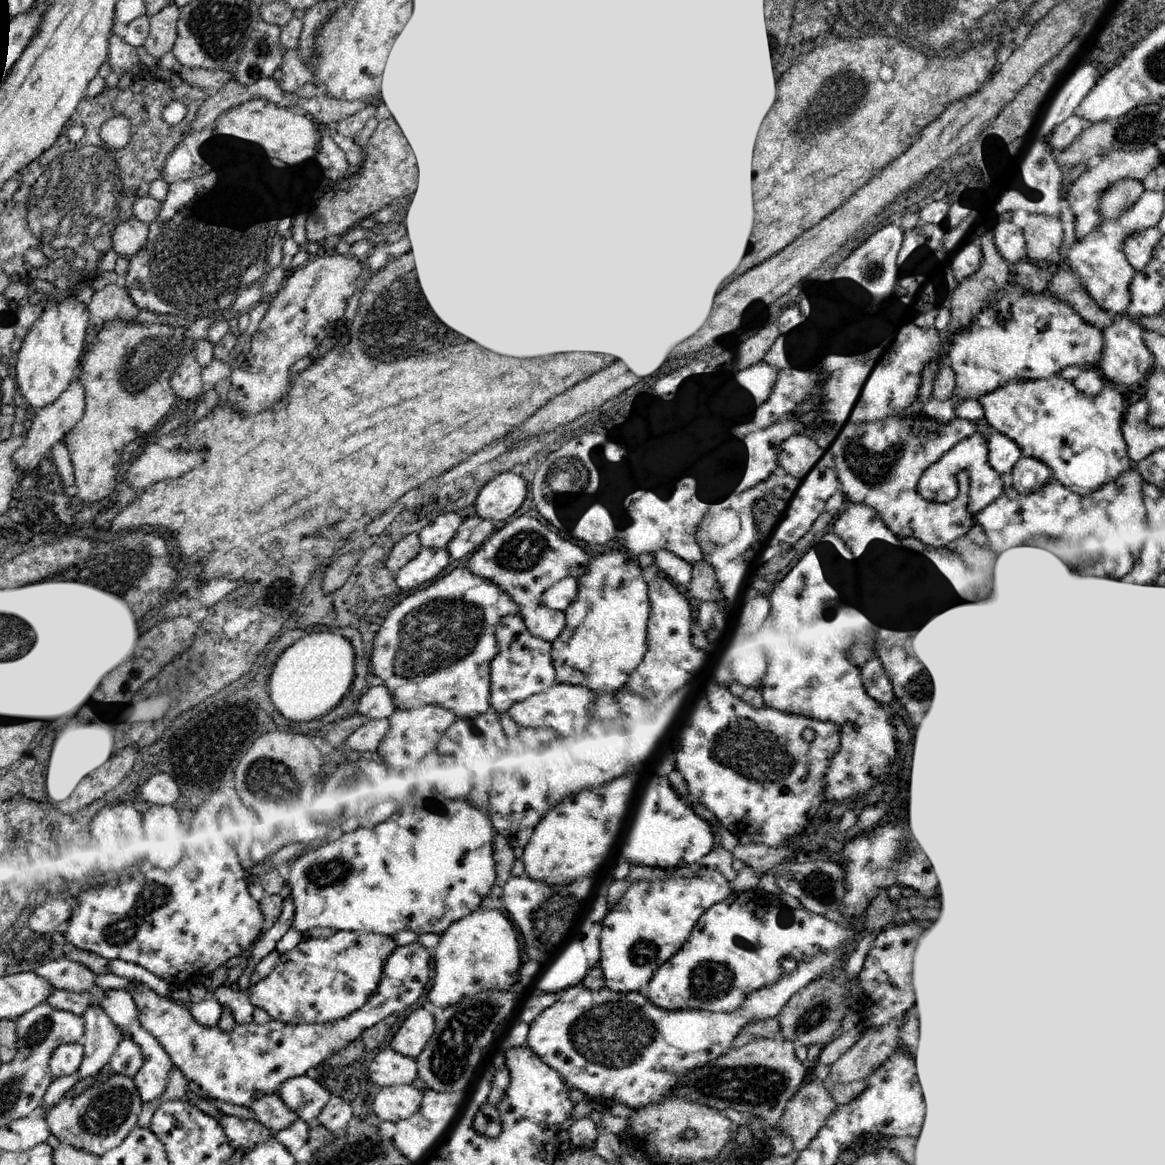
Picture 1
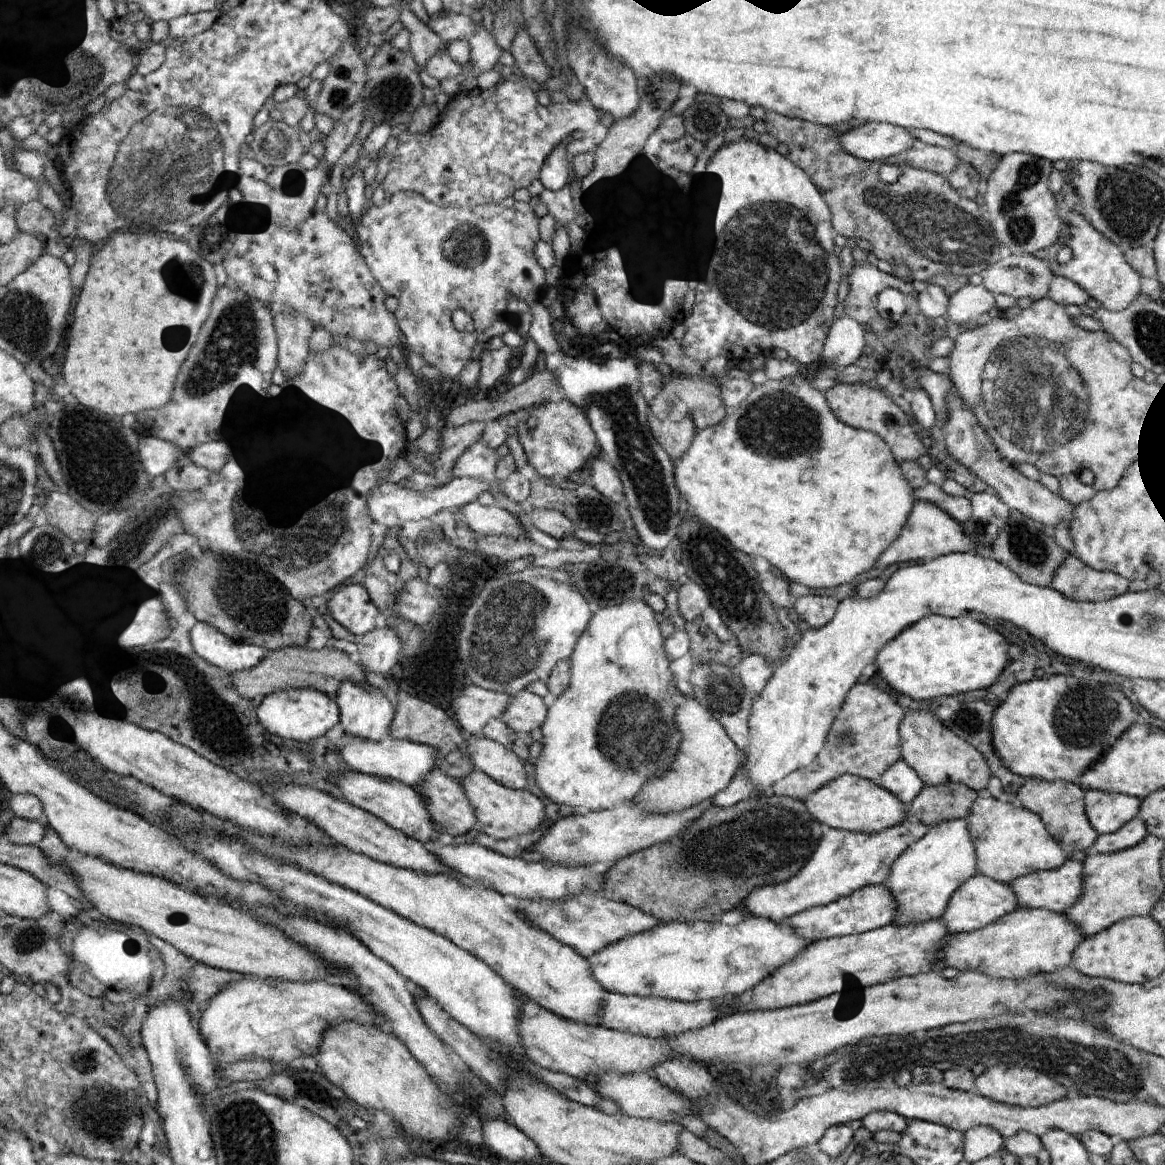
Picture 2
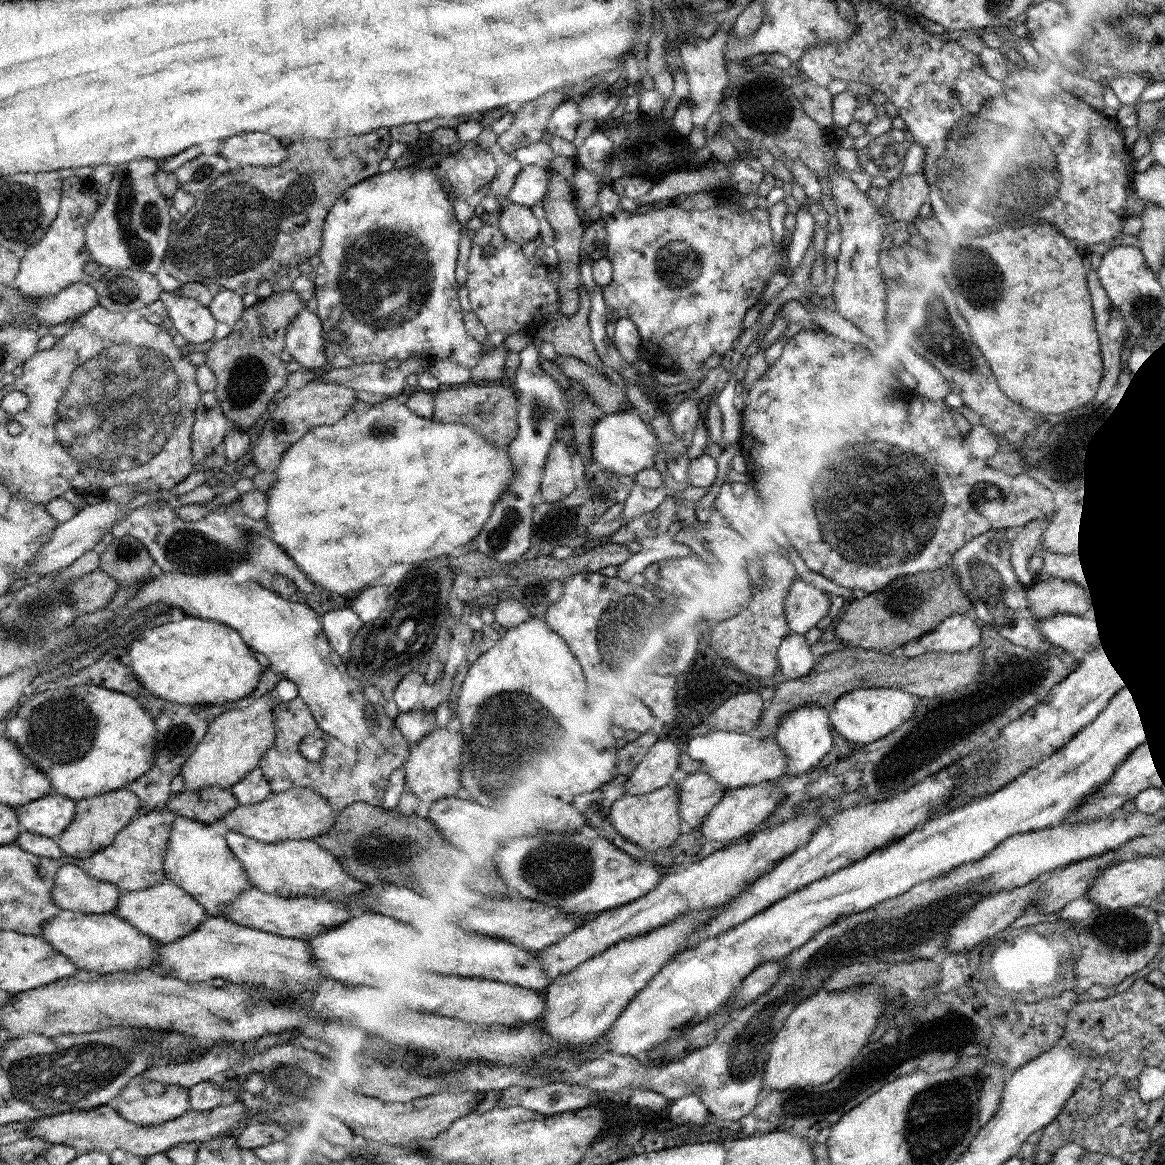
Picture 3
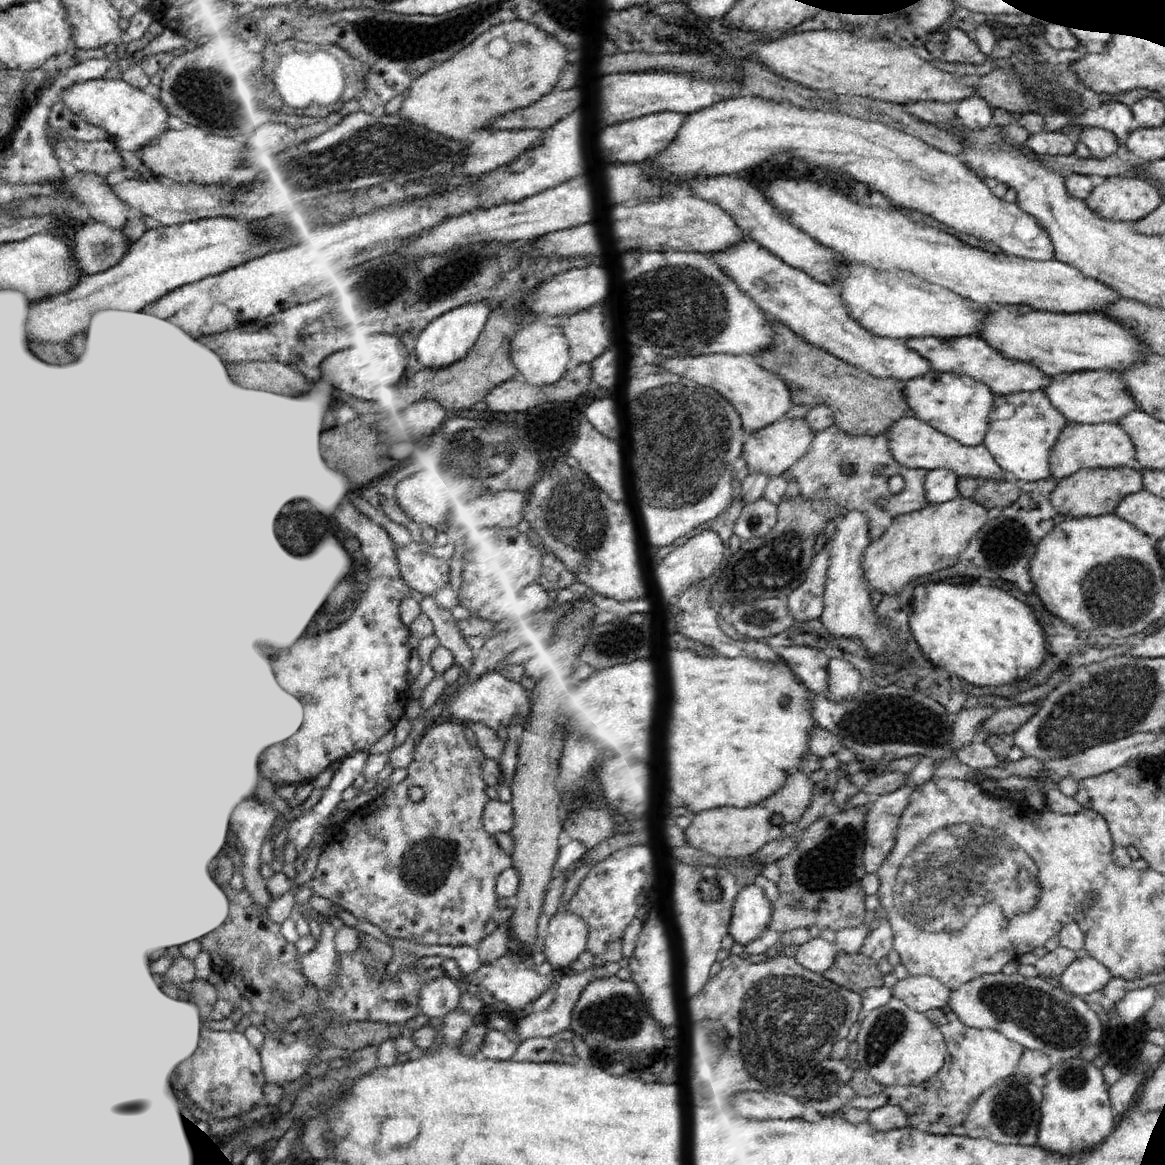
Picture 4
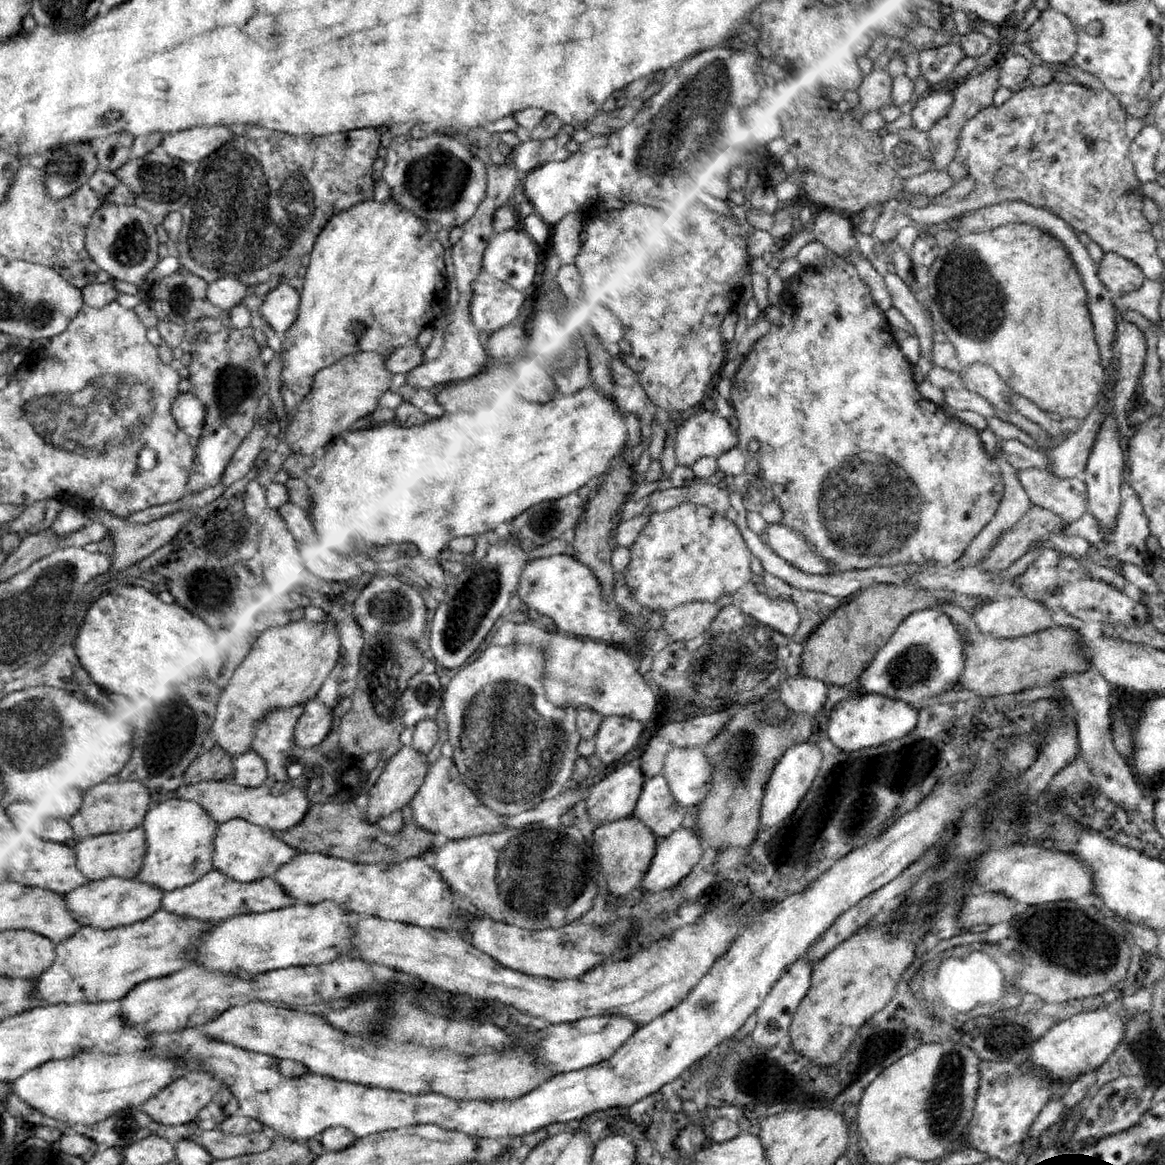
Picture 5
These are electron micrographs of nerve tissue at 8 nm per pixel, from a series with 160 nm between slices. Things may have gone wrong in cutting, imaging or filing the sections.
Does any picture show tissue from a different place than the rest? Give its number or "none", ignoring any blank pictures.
1

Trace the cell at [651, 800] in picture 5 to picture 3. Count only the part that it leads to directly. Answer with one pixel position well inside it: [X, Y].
[700, 794]

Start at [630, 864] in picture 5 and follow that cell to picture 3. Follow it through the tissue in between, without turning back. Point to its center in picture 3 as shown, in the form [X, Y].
[652, 821]

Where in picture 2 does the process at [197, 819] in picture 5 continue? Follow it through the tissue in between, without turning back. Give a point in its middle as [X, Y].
[920, 881]

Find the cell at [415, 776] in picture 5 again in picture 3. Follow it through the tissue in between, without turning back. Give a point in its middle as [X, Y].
[434, 770]

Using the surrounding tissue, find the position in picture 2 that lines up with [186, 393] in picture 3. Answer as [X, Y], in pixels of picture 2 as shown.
[972, 385]

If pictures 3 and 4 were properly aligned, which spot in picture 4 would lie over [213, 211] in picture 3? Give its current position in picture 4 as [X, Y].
[801, 1045]

